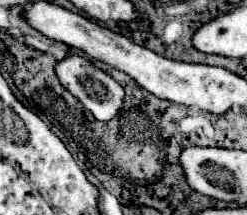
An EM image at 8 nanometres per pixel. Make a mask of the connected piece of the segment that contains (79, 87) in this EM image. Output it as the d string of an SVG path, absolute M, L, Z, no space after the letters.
M69 53L67 57L63 57L63 59L59 59L55 63L55 73L57 73L61 85L73 97L77 97L85 105L85 109L89 109L95 115L95 119L109 121L109 119L113 119L119 113L119 109L123 105L123 97L125 97L123 87L113 77L109 77L107 73L103 73L101 69L97 69L89 59L79 57L75 53Z

